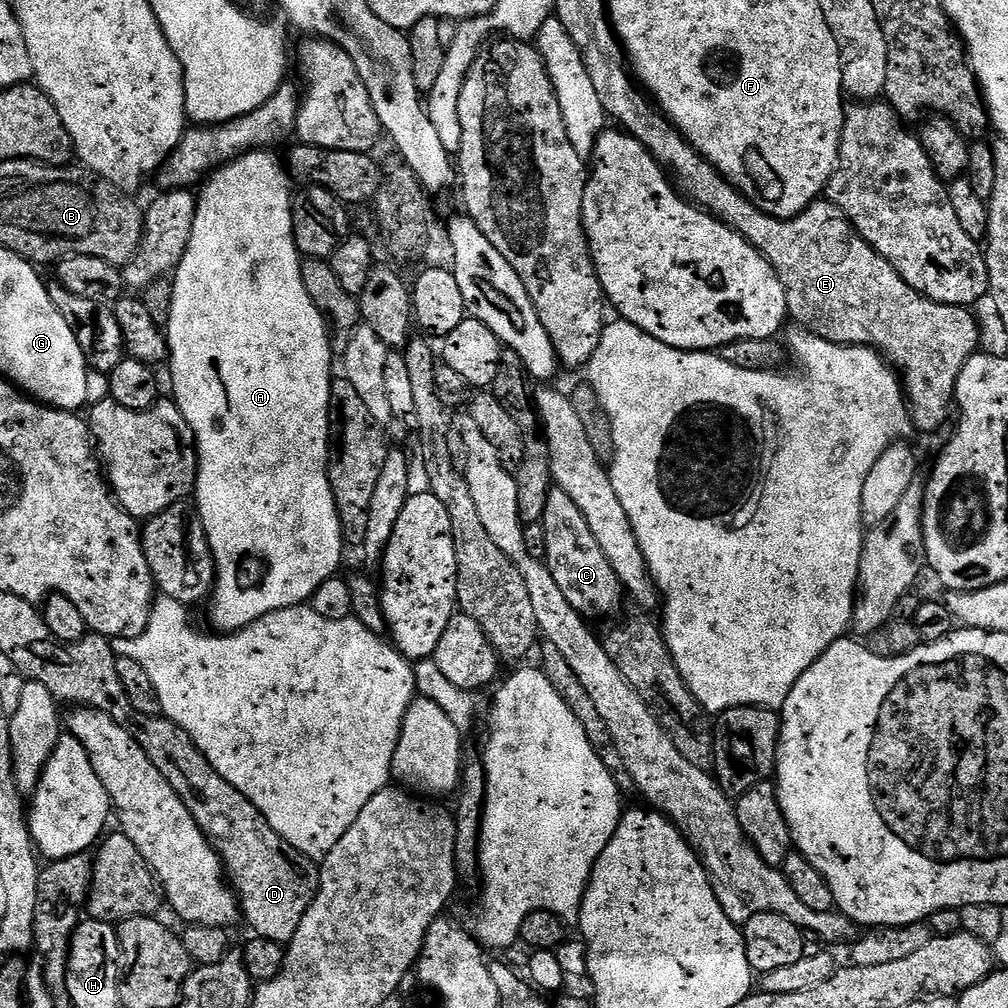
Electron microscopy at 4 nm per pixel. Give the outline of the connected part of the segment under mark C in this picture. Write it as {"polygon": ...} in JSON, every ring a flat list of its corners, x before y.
{"polygon":[[554,486,550,490,549,493,545,493,544,508,540,513,540,523,546,530,546,554,543,561,548,565,554,582,558,582,558,590,566,594,566,602,570,602,570,606,574,606,574,610,578,610,580,616,589,622,604,620,607,616,614,615,623,606,624,600,626,604,625,590,620,585,618,574,614,574,606,554,602,554,602,550,598,547,598,541,594,538,578,506,575,506,560,488]]}

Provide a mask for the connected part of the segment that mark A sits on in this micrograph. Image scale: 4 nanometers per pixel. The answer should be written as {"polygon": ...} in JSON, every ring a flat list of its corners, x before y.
{"polygon":[[272,150,248,152,247,155,240,156,239,159,233,160,232,163,224,165,219,172,215,173,215,175,199,189,198,199,196,201,194,234,190,234,190,246,186,250,182,262,176,268,174,273,174,279,176,279,176,281,172,284,172,309,168,312,168,324,166,320,168,355,170,357,170,365,172,364,173,394,171,393,171,395,174,397,174,403,182,410,182,418,186,418,186,422,192,431,192,436,196,439,196,458,198,463,196,465,194,503,197,512,200,514,200,521,204,524,204,529,206,530,208,541,210,542,212,557,216,563,216,583,210,597,213,624,211,627,220,634,227,634,250,626,255,620,262,618,266,614,270,614,274,610,307,605,312,599,314,590,318,590,318,586,322,586,322,582,333,579,333,577,339,573,336,571,340,568,340,559,344,556,344,548,346,549,344,531,340,525,340,515,336,509,334,494,332,493,332,487,330,486,330,478,328,477,328,407,332,401,332,381,334,379,334,373,332,373,332,359,334,359,334,353,332,351,332,341,330,339,330,328,326,323,324,316,314,306,310,294,306,294,306,286,302,282,302,270,300,269,302,257,299,250,296,248,294,226,292,225,292,201,294,199,294,192,293,189,288,189,290,177,286,171,285,165,282,163,281,157,279,160,279,158,275,156,276,154,277,153]]}

